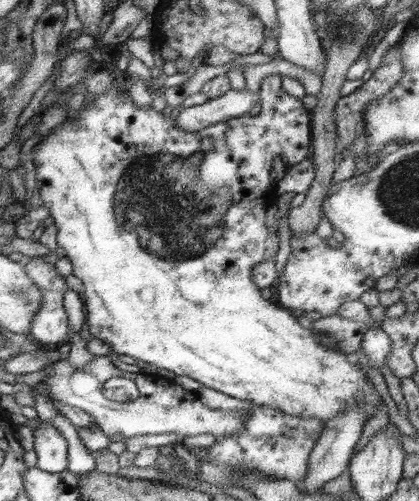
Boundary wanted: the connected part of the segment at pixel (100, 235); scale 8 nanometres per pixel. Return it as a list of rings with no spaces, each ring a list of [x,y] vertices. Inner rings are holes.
[[[271,75],[264,78],[259,89],[259,97],[262,102],[262,109],[258,115],[244,115],[242,117],[231,118],[226,122],[219,122],[210,125],[200,131],[182,131],[176,126],[176,115],[170,111],[158,113],[151,105],[149,107],[138,107],[134,105],[133,99],[128,96],[125,84],[116,81],[110,90],[101,96],[94,96],[90,93],[82,106],[79,119],[66,118],[66,121],[51,130],[46,139],[40,137],[39,143],[34,147],[34,165],[36,167],[37,188],[40,189],[40,205],[49,209],[50,215],[54,218],[54,225],[57,225],[57,242],[66,251],[66,257],[70,258],[73,265],[73,274],[79,277],[84,284],[84,292],[81,293],[86,305],[86,320],[89,325],[90,335],[96,339],[106,342],[112,349],[108,356],[117,353],[142,360],[154,367],[172,371],[176,376],[188,376],[207,388],[215,389],[224,395],[251,402],[256,405],[269,405],[272,409],[279,409],[286,415],[314,418],[320,421],[328,421],[340,415],[349,407],[361,407],[361,412],[366,415],[366,421],[378,411],[378,404],[381,398],[376,393],[372,381],[367,375],[356,367],[354,358],[328,349],[320,345],[316,335],[307,327],[307,324],[299,322],[298,318],[292,315],[291,310],[283,308],[280,304],[274,304],[268,299],[264,299],[260,293],[260,288],[252,279],[252,270],[261,261],[272,259],[280,249],[280,240],[277,232],[268,229],[266,216],[271,204],[275,201],[278,193],[276,191],[276,181],[270,177],[272,171],[272,161],[280,157],[288,168],[294,168],[302,159],[307,159],[310,153],[311,141],[311,115],[302,100],[287,94],[281,86],[281,75]],[[212,205],[220,206],[214,211],[220,217],[224,211],[230,207],[223,218],[216,219],[212,215]]]

